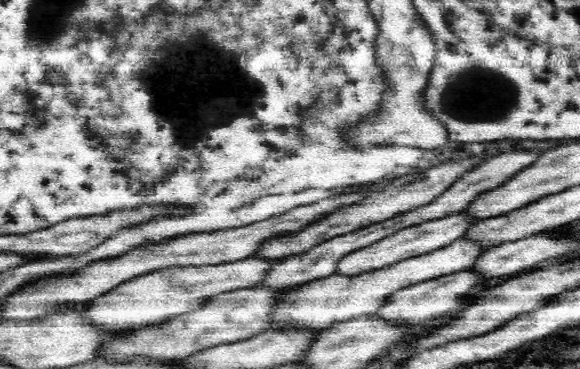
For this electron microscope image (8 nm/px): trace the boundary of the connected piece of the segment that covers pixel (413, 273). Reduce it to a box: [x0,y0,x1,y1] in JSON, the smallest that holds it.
[272,239,490,331]

